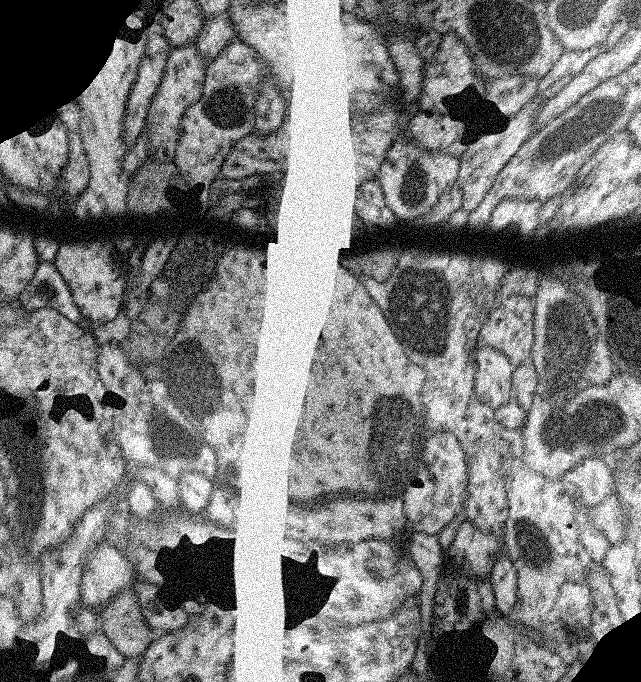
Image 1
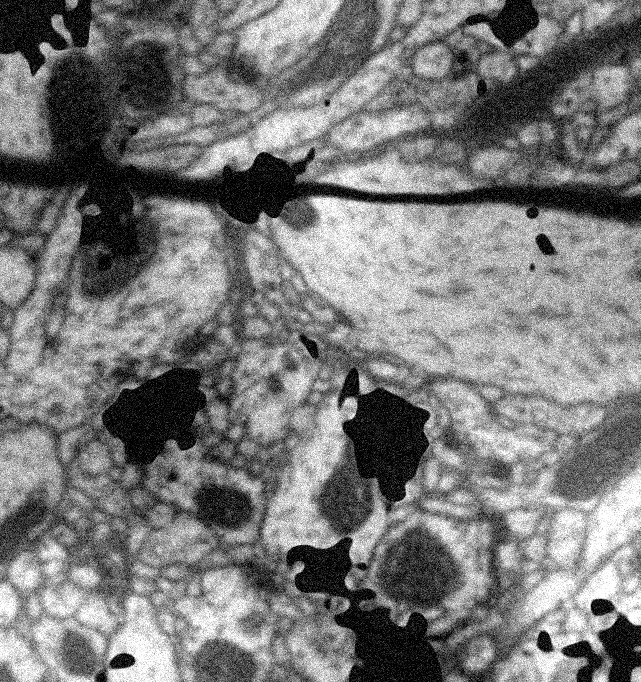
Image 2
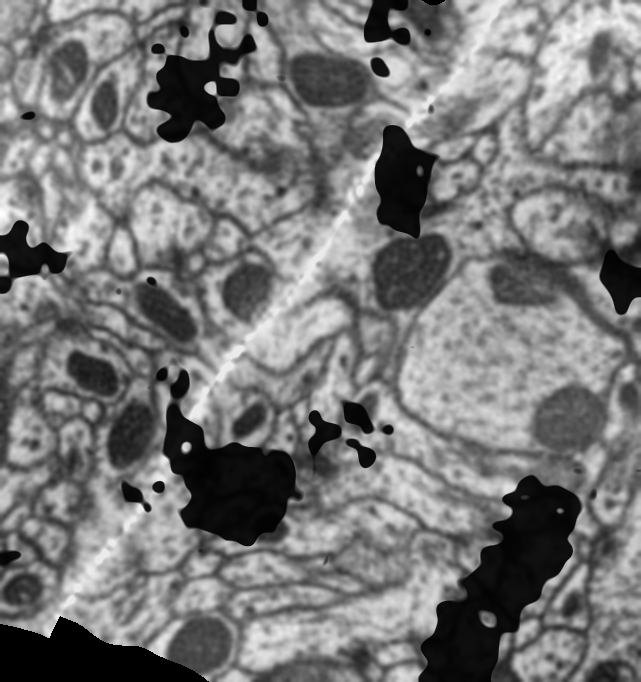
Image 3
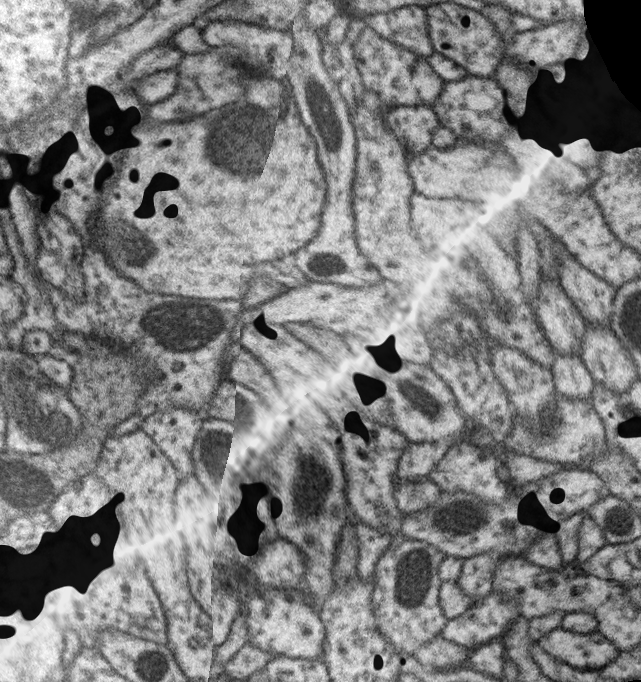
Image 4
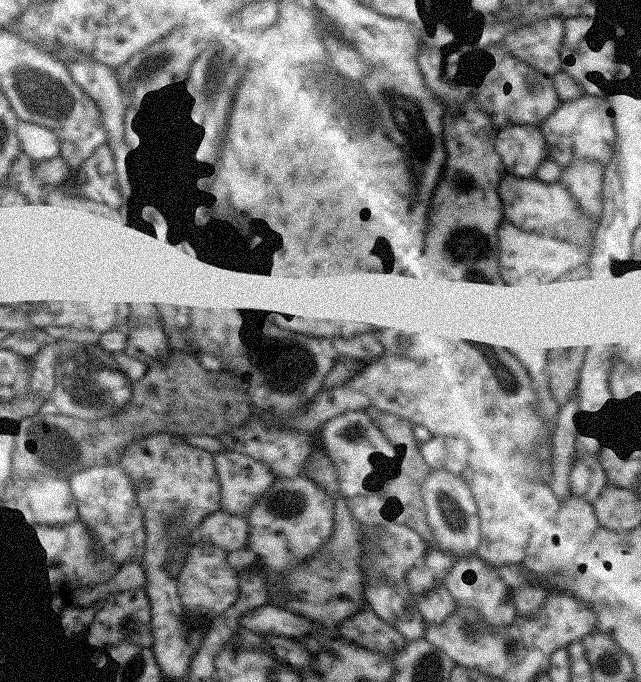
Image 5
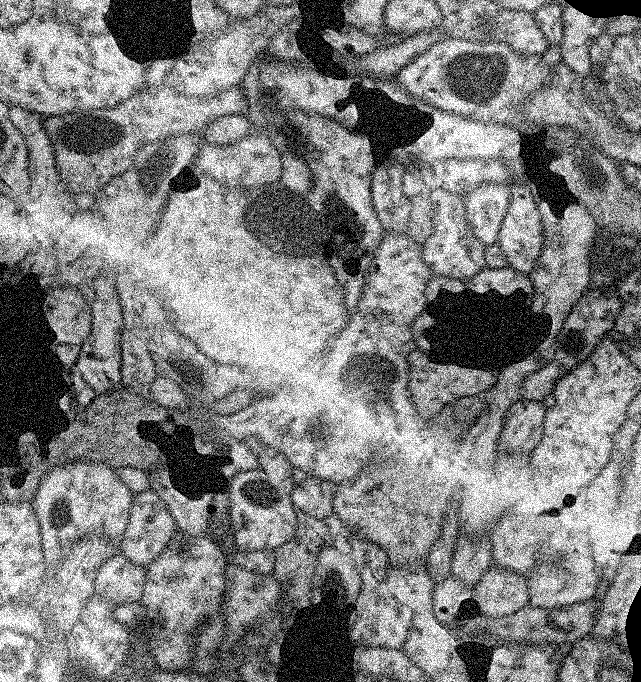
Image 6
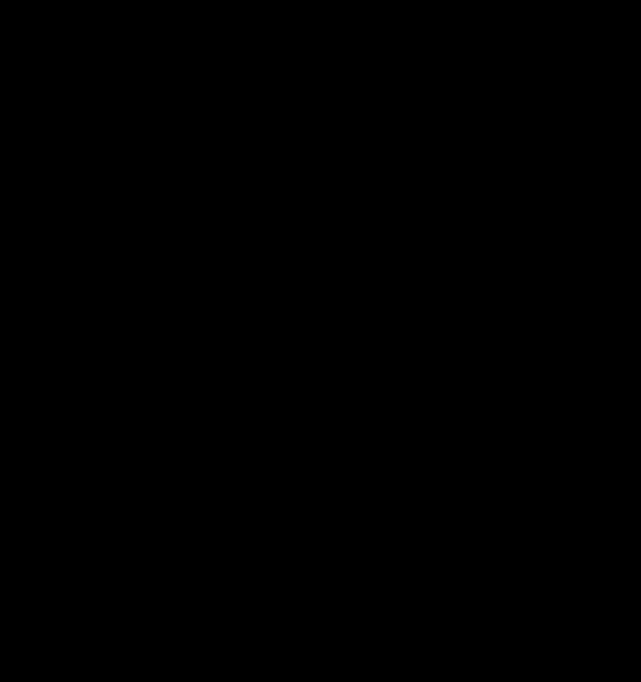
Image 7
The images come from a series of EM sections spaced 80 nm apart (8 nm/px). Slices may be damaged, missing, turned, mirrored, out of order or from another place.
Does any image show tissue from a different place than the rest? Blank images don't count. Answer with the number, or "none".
2

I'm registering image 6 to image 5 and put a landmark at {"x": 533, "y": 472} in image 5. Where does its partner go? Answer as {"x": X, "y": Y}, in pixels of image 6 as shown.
{"x": 417, "y": 534}

